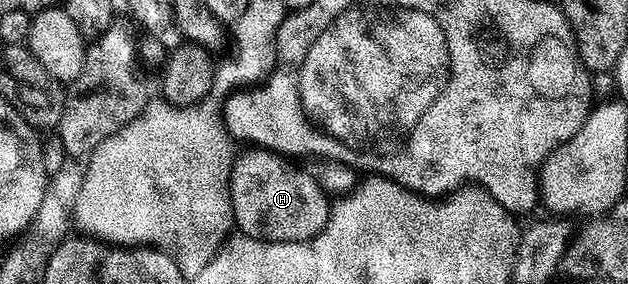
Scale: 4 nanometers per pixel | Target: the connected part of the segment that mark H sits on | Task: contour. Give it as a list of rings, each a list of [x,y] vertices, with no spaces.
[[[258,146],[248,149],[236,155],[228,182],[234,227],[244,236],[273,243],[313,239],[327,221],[328,193],[287,156]]]

